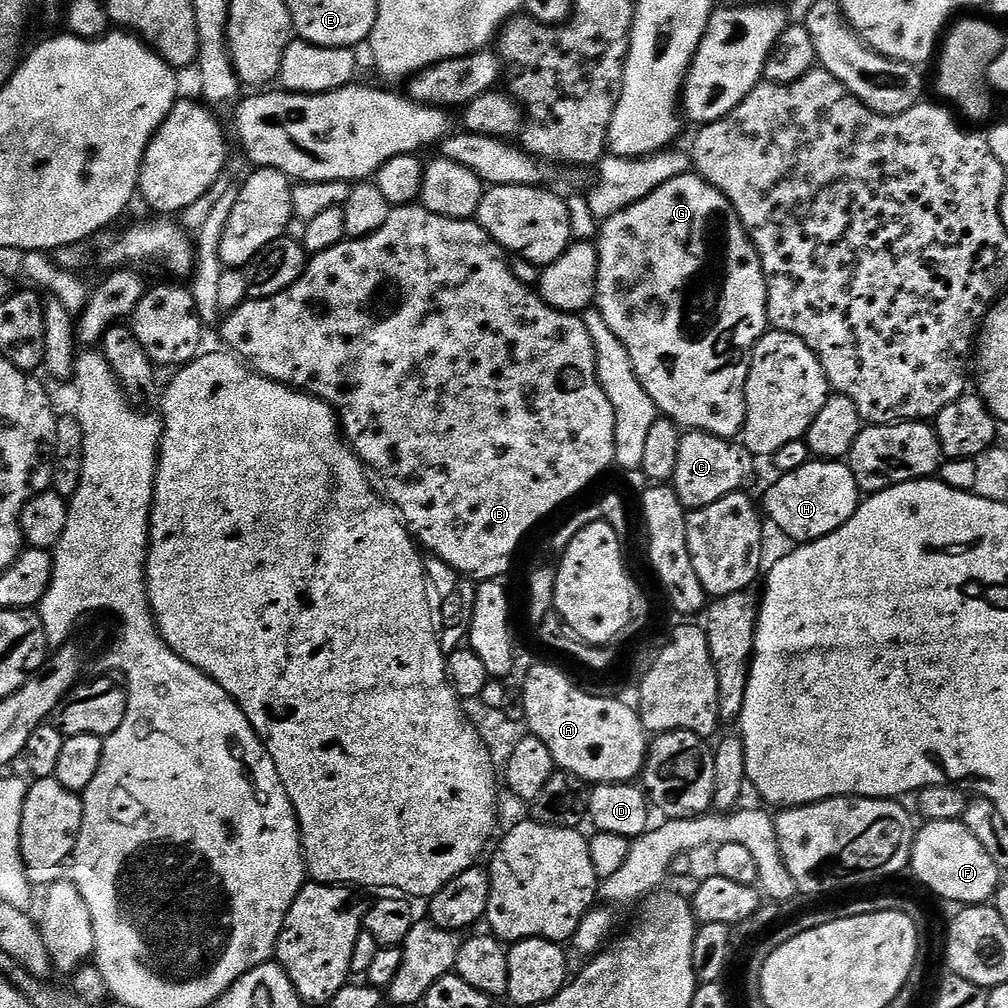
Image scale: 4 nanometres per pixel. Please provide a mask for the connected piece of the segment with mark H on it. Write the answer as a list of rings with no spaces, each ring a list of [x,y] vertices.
[[[814,458],[798,470],[781,473],[761,499],[763,515],[793,543],[816,541],[840,529],[860,508],[862,493],[860,484],[849,465],[842,460],[832,461]]]

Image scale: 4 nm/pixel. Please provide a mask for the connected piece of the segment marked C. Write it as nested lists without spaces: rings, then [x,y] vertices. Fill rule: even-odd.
[[[688,430],[681,435],[678,466],[674,470],[670,484],[676,489],[685,509],[710,506],[710,502],[718,502],[718,498],[726,498],[726,494],[741,491],[752,472],[752,464],[754,457],[744,449],[743,443],[733,442],[709,432]]]

